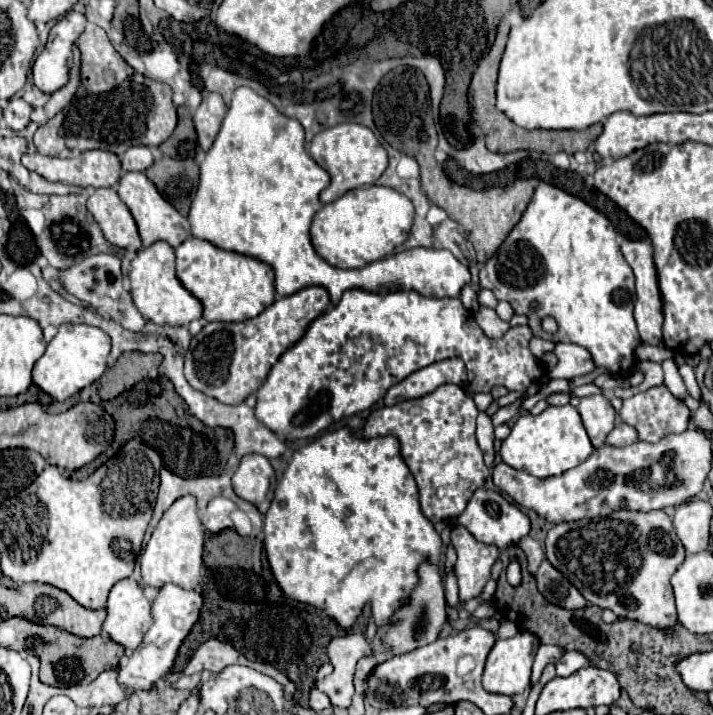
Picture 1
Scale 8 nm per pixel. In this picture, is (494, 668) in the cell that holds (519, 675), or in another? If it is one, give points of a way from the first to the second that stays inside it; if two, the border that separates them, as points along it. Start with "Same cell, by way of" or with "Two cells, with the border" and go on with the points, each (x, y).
Same cell, by way of (517, 661)

